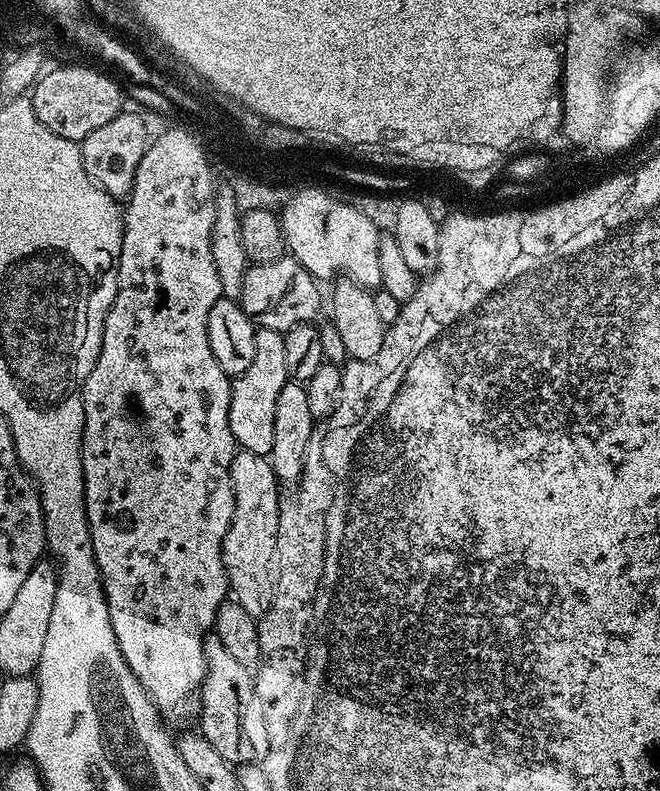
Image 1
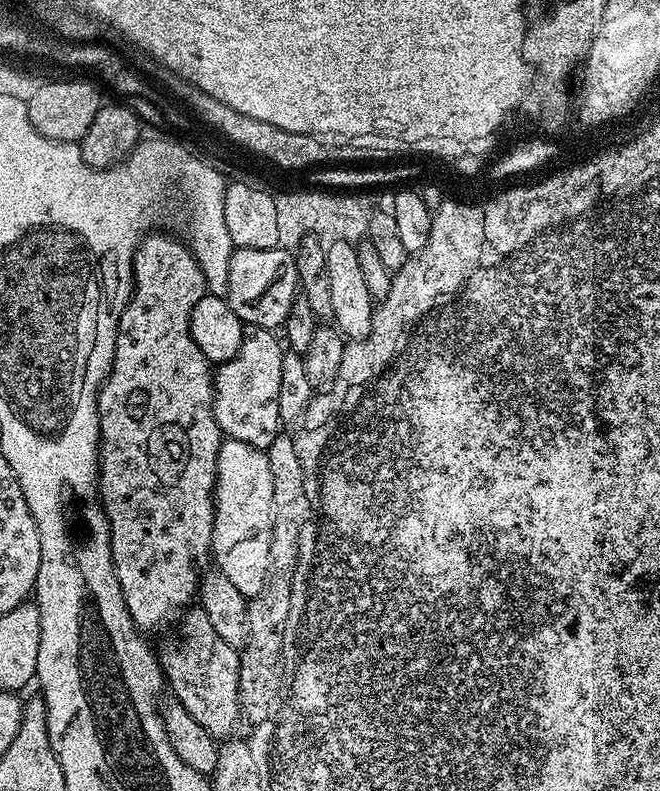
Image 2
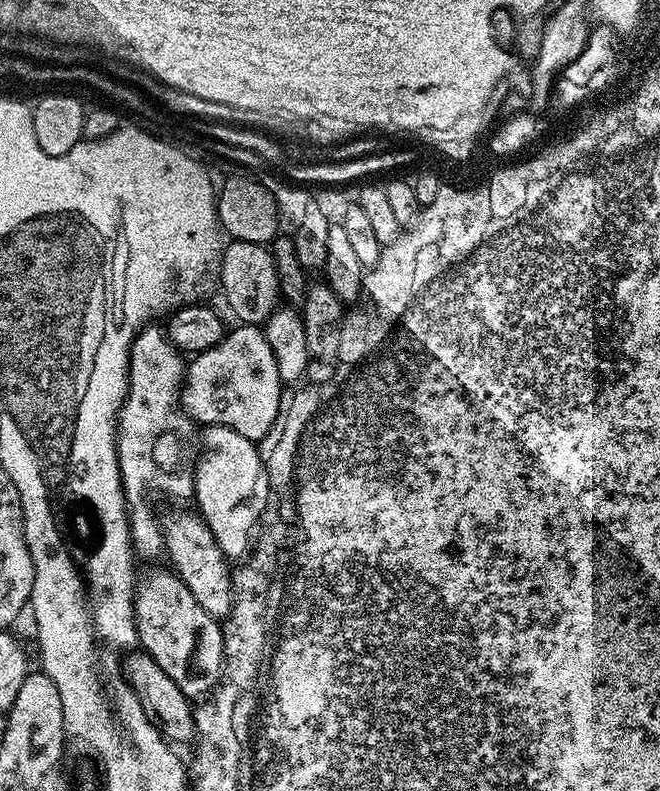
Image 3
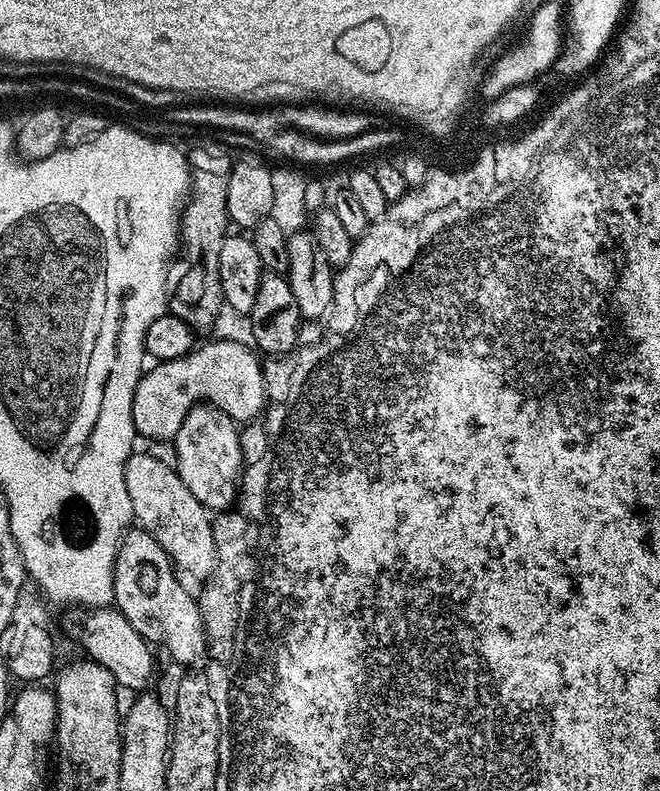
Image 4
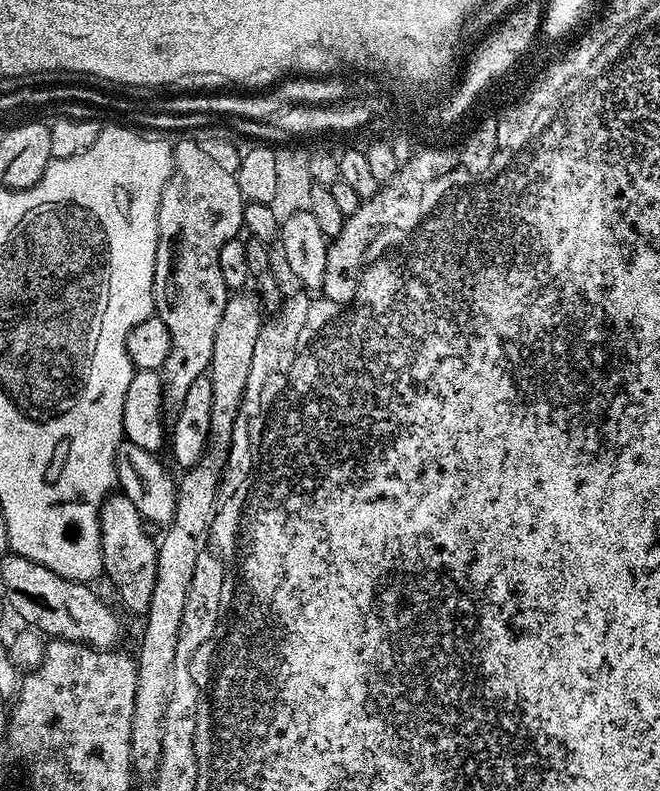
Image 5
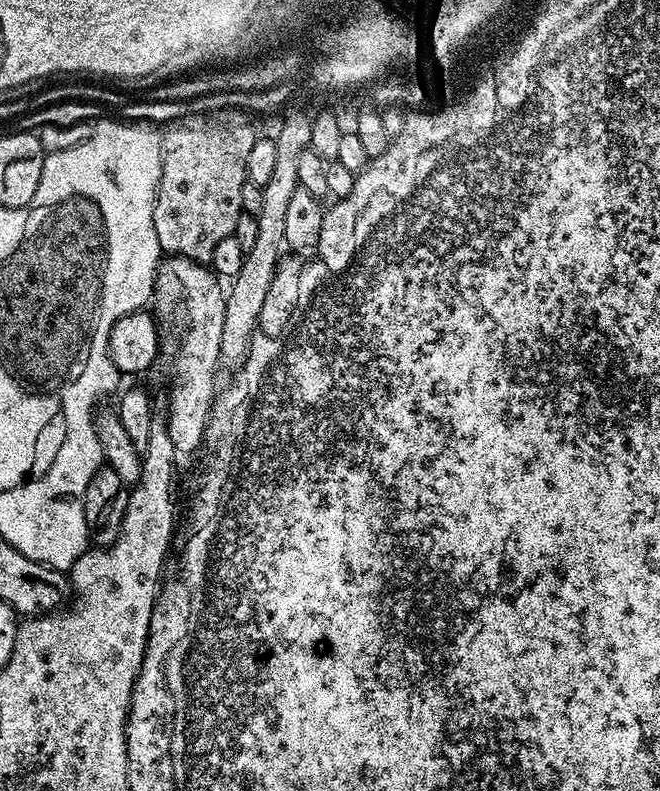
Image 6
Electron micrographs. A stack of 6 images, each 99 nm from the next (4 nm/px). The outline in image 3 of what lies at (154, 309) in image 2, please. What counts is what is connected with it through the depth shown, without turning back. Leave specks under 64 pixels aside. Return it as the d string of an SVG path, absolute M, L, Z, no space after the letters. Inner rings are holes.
M145 326L133 338L129 352L128 392L120 415L116 417L116 453L120 485L128 501L128 525L132 531L132 550L144 560L161 559L164 534L156 525L148 505L148 488L172 500L193 499L196 491L196 462L200 432L196 421L180 407L186 360L180 349L168 341L163 327Z

